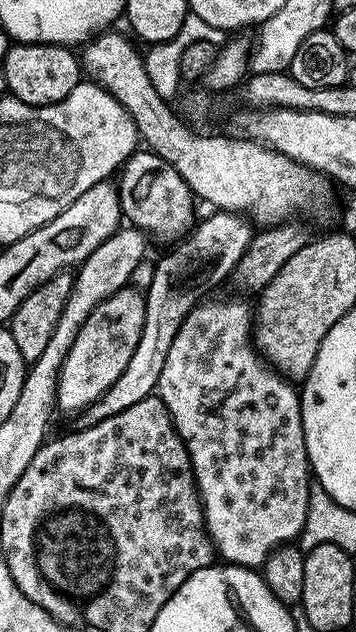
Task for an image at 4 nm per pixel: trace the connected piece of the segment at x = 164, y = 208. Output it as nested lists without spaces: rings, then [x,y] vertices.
[[[133,152],[118,173],[118,191],[123,219],[149,237],[161,236],[162,239],[168,240],[167,242],[179,242],[197,223],[197,197],[192,195],[182,174],[178,174],[178,170],[170,166],[170,162],[163,160],[157,152]]]

